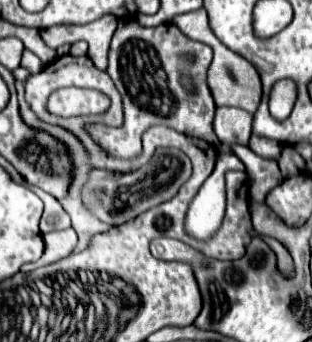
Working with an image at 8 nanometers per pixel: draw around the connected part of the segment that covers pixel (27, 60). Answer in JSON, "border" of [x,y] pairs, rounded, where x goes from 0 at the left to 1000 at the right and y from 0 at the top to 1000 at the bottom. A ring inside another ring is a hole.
{"border":[[[77,143],[77,155],[71,155],[71,196],[83,196],[83,202],[109,219],[109,213],[122,213],[141,190],[135,190],[135,178],[128,178],[96,143]]]}

